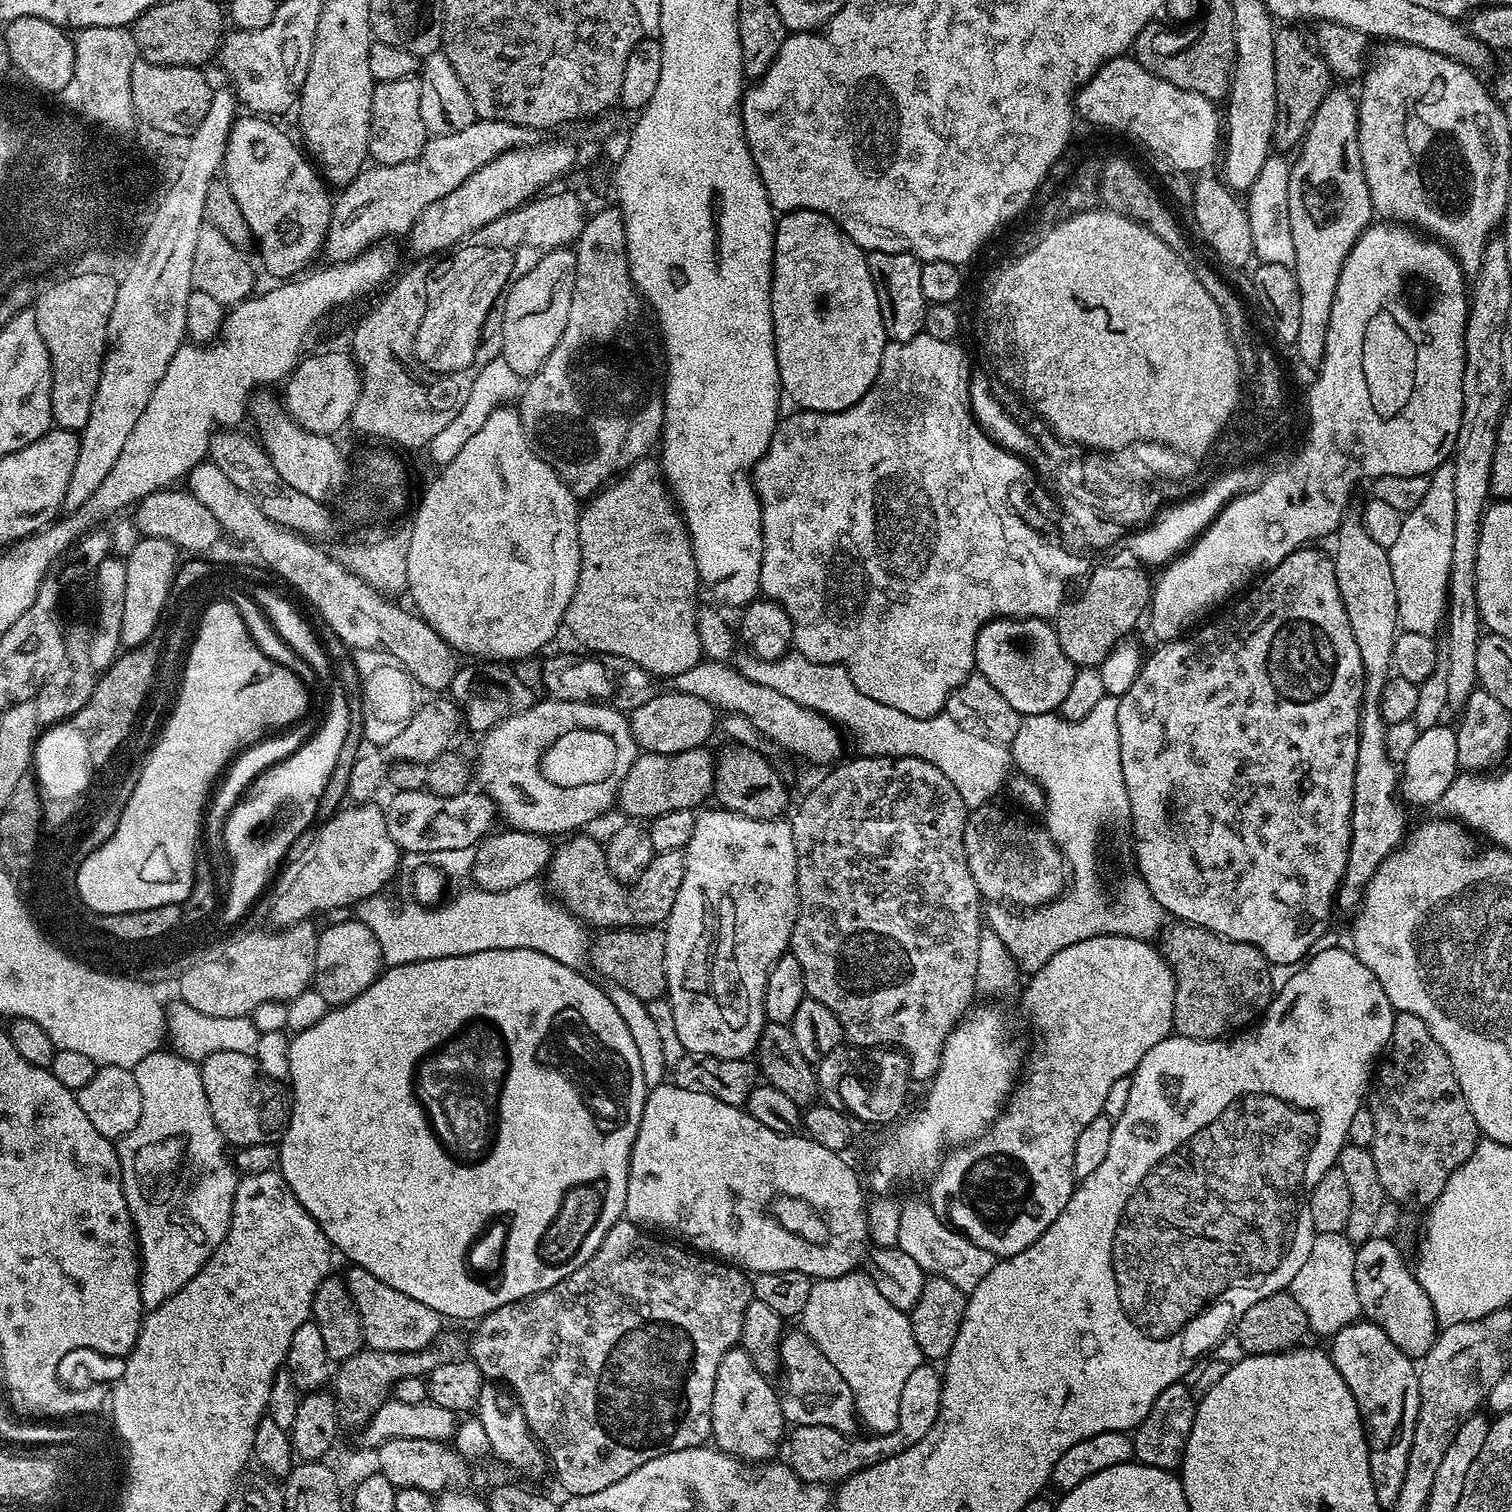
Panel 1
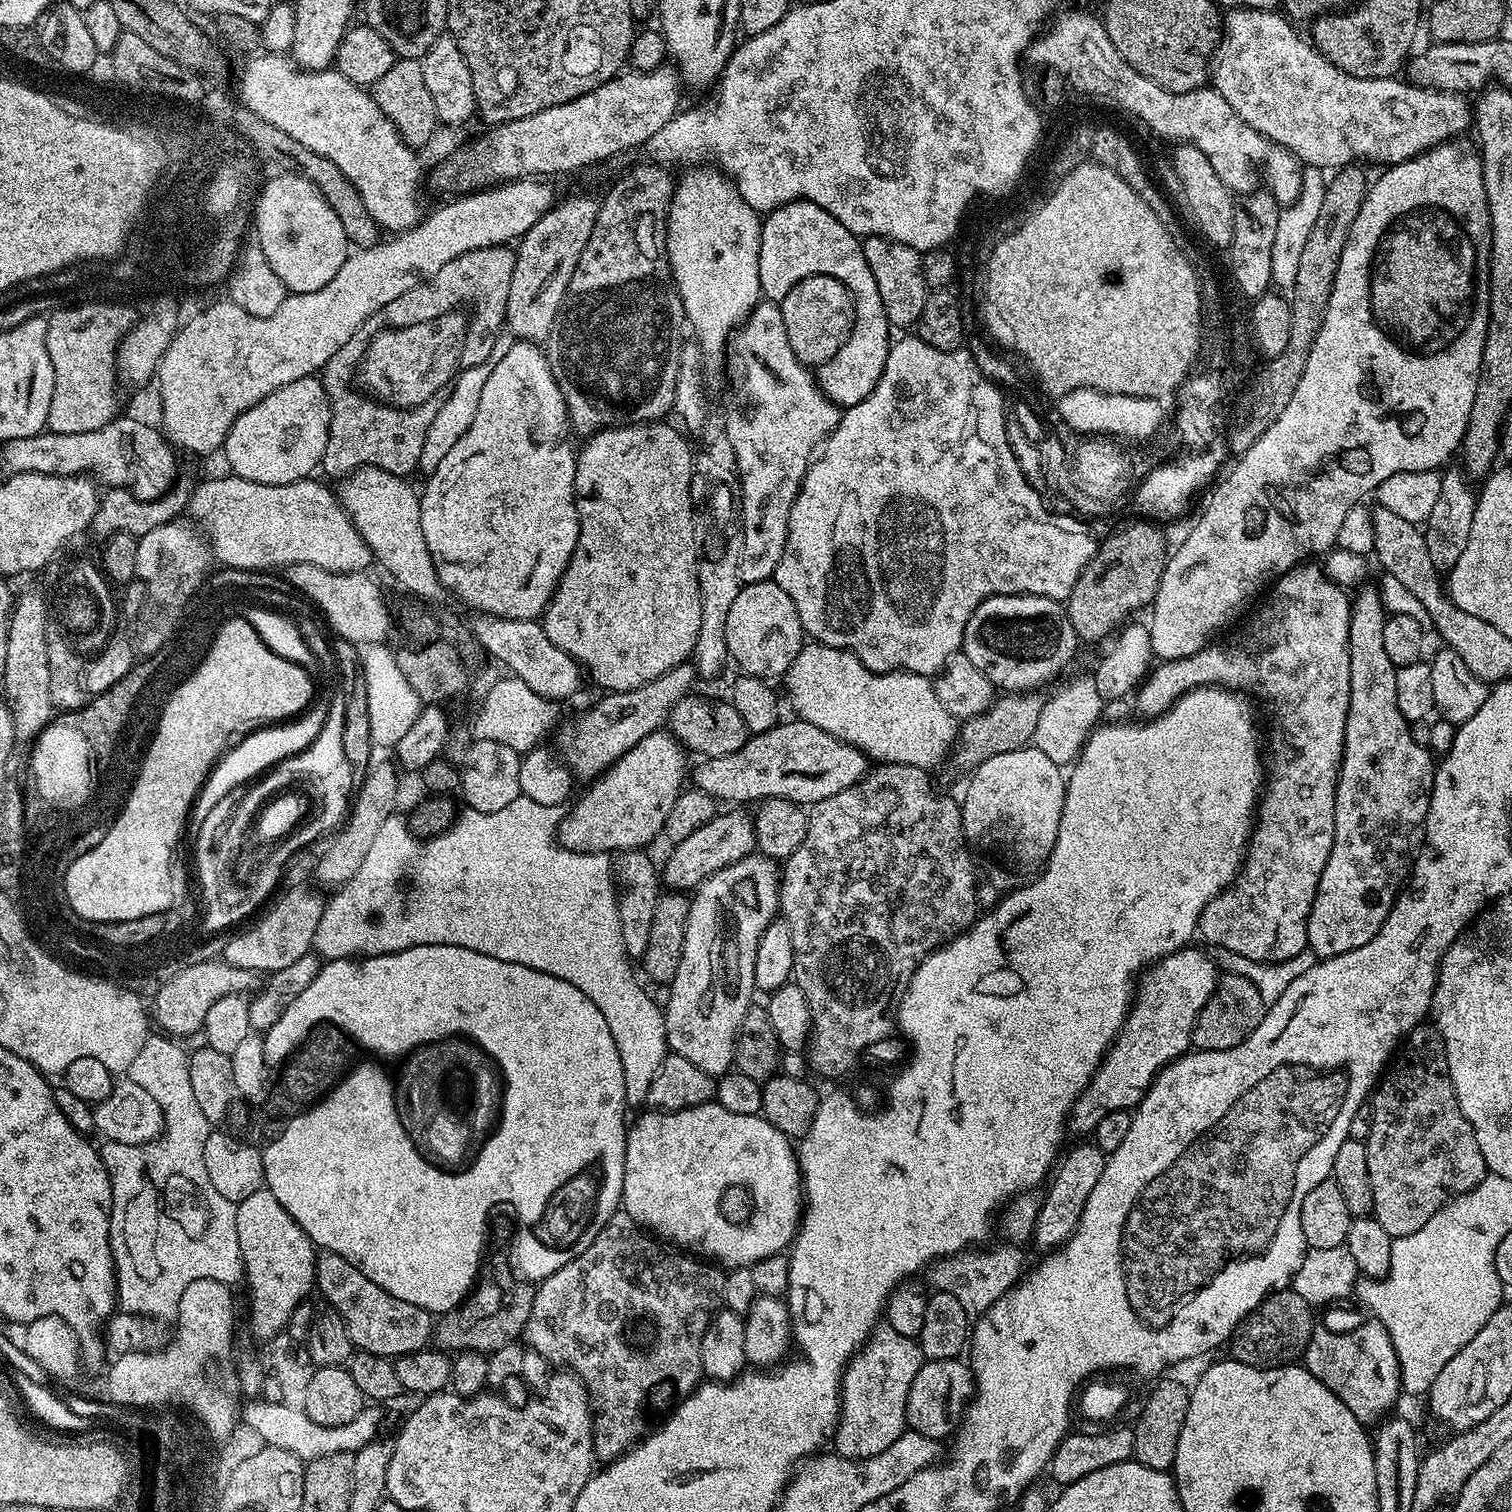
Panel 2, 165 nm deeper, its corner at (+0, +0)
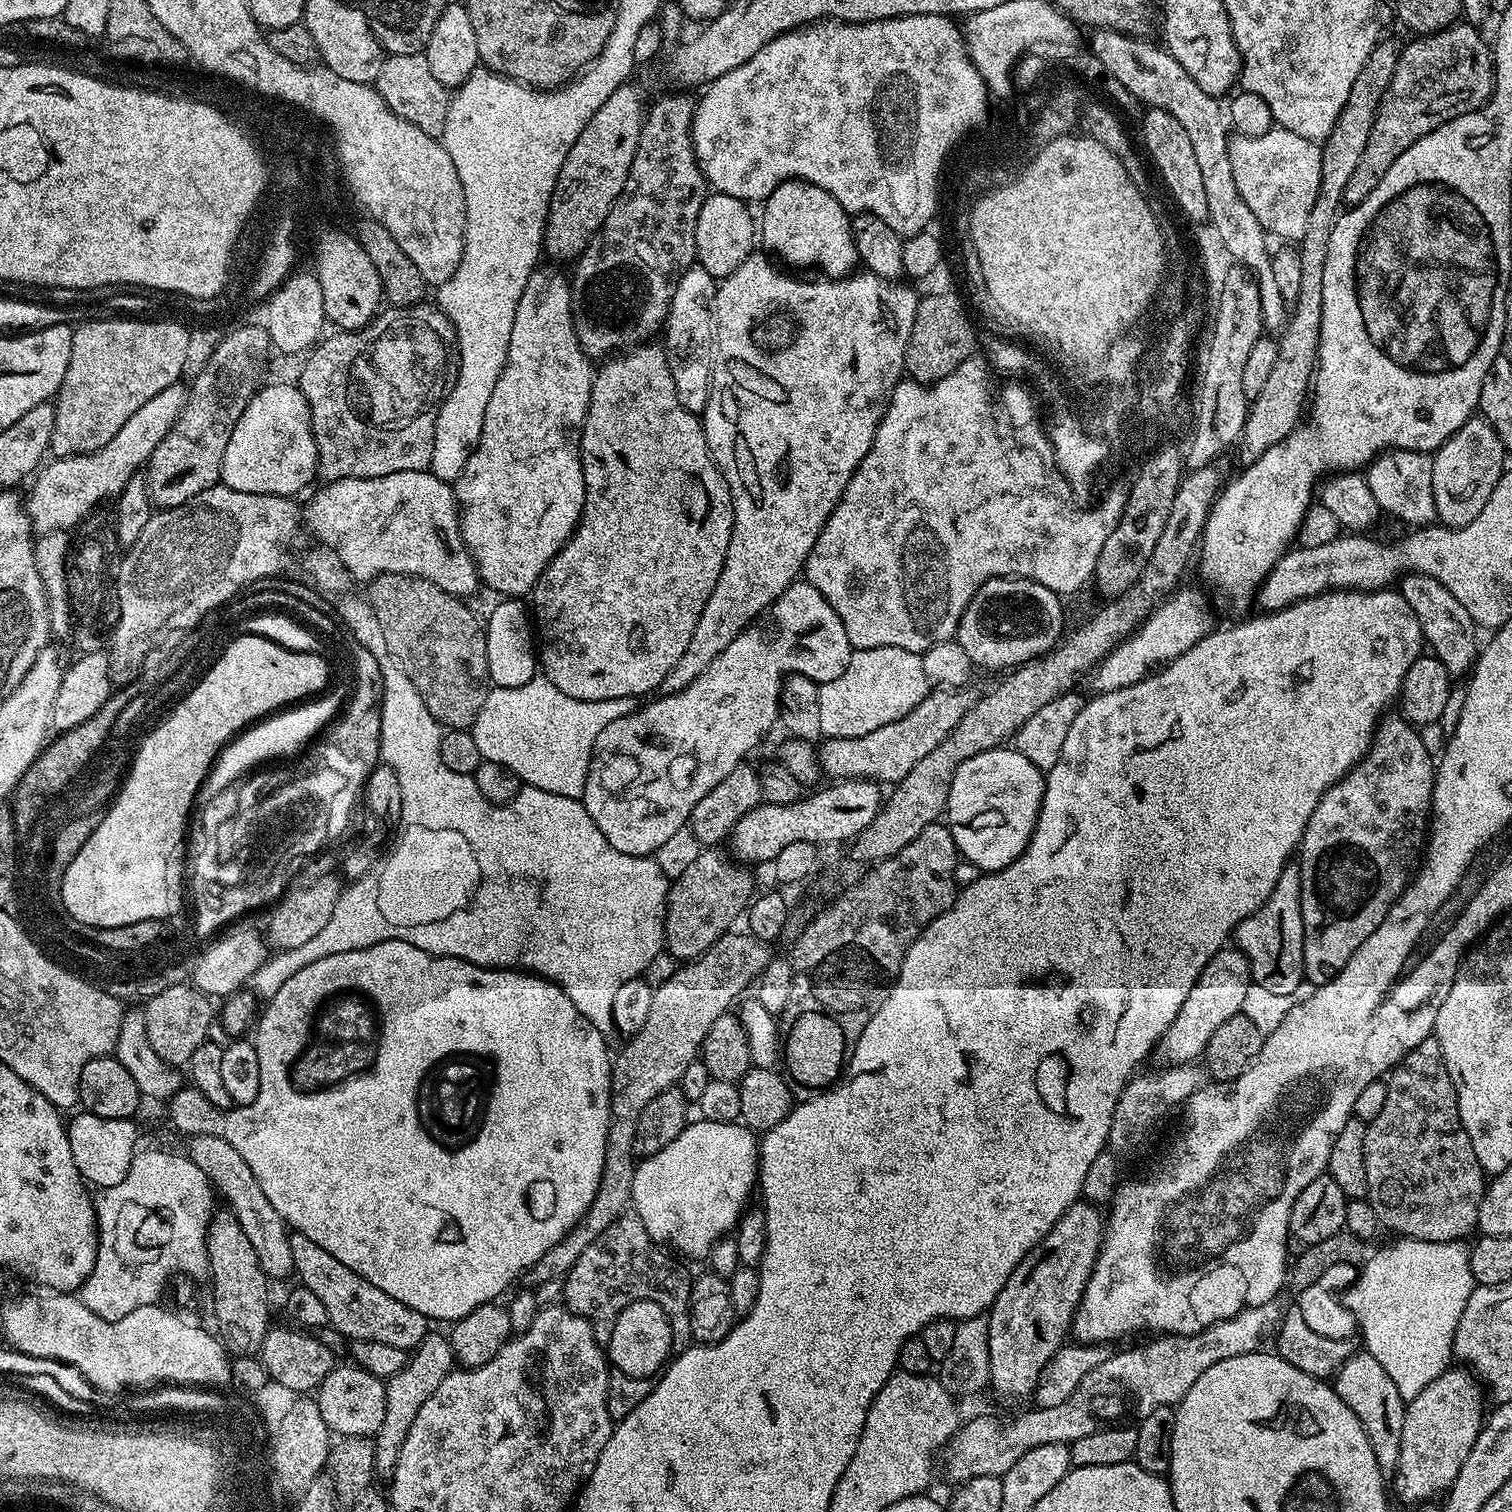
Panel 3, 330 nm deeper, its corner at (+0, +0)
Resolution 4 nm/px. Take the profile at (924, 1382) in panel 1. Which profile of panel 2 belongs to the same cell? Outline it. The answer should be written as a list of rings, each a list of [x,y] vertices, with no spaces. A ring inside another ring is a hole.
[[[959,1357],[954,1359],[936,1359],[927,1360],[918,1373],[914,1376],[914,1380],[910,1384],[910,1391],[906,1400],[906,1416],[908,1417],[909,1429],[918,1434],[923,1434],[931,1440],[941,1441],[942,1437],[953,1433],[963,1417],[963,1412],[968,1406],[968,1402],[975,1395],[975,1380],[973,1378],[971,1367]]]

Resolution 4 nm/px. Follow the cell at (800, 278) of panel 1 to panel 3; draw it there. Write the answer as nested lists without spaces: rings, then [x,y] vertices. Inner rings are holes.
[[[787,180],[782,182],[763,201],[764,217],[758,220],[758,236],[764,239],[763,247],[773,257],[781,256],[788,264],[797,264],[800,268],[821,268],[823,275],[828,278],[847,278],[857,271],[858,261],[856,247],[852,237],[852,222],[850,214],[826,190],[822,190],[813,184],[807,184],[804,180]]]

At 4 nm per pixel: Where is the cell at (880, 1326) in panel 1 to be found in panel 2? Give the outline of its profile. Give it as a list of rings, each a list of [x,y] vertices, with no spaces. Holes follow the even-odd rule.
[[[887,1322],[877,1323],[863,1348],[852,1357],[840,1383],[840,1421],[836,1423],[835,1455],[848,1460],[869,1460],[906,1431],[906,1400],[914,1376],[924,1364],[924,1351],[916,1340],[898,1334]]]

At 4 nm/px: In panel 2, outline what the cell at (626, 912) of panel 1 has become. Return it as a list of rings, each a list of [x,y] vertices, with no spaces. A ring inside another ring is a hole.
[[[721,811],[713,820],[706,822],[706,826],[694,830],[690,838],[682,838],[680,844],[671,845],[668,857],[662,864],[662,884],[665,889],[681,894],[691,893],[700,887],[706,878],[713,876],[718,870],[738,862],[742,858],[753,855],[756,847],[756,825],[753,817],[747,811]]]

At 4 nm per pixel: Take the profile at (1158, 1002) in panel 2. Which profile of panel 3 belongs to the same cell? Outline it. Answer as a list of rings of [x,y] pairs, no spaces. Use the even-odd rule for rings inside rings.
[[[1235,946],[1221,948],[1214,958],[1202,970],[1196,985],[1182,1002],[1182,1010],[1178,1010],[1178,1018],[1170,1022],[1170,1030],[1162,1034],[1158,1045],[1158,1056],[1164,1059],[1165,1065],[1186,1064],[1196,1062],[1204,1055],[1204,1048],[1210,1042],[1214,1030],[1222,1026],[1229,1018],[1241,1015],[1246,1002],[1246,990],[1250,983],[1248,960]]]

